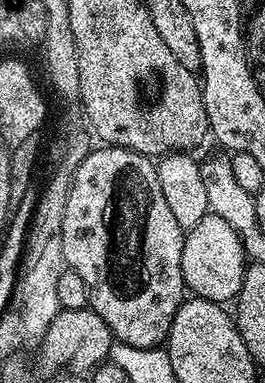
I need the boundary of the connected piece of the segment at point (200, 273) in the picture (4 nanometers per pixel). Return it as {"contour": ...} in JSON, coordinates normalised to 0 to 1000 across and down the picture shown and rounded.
{"contour":[[[789,556],[698,611],[687,640],[687,723],[698,752],[736,778],[834,796],[872,794],[913,755],[925,695],[917,629],[849,569]]]}

